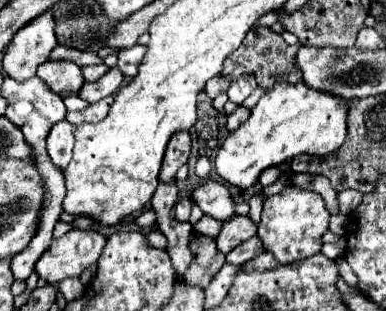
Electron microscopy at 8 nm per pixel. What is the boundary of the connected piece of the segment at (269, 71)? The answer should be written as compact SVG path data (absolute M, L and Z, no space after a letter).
M257 26L247 33L239 50L235 50L235 58L233 58L233 54L231 54L231 58L227 58L227 62L223 64L221 76L225 76L229 82L235 82L241 76L255 76L257 86L261 86L265 90L271 90L277 84L277 80L289 80L289 84L297 84L299 80L303 80L301 70L295 64L297 48L299 46L287 46L285 40L281 38L281 34L273 32L271 28Z

